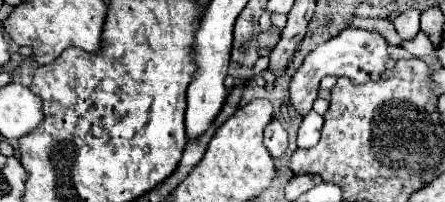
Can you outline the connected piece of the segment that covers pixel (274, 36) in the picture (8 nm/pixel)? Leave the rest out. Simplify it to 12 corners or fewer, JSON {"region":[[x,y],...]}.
{"region":[[276,26],[260,32],[258,48],[274,48],[282,30]]}

